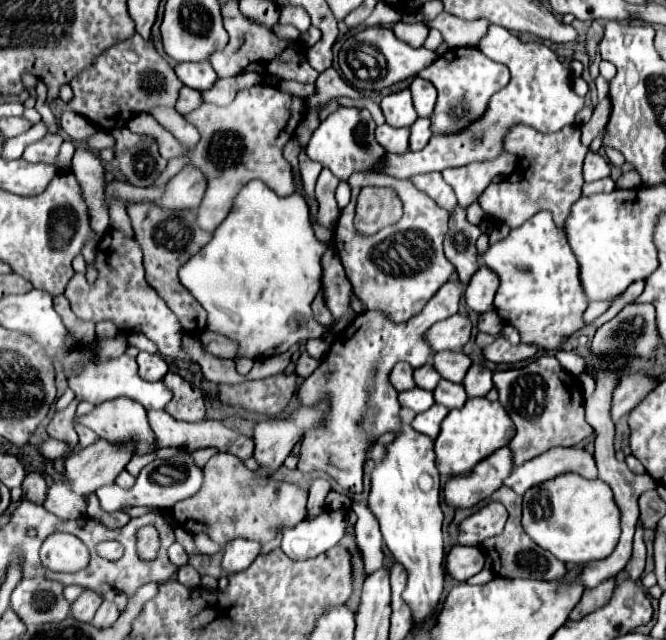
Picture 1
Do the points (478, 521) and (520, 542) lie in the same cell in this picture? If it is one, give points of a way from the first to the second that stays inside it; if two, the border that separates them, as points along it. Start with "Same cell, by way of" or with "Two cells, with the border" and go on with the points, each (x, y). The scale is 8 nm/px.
Two cells, with the border (481, 548), (488, 539), (493, 539), (495, 536), (500, 536), (503, 533), (506, 521), (508, 520), (508, 512), (501, 502), (492, 501), (482, 504)

